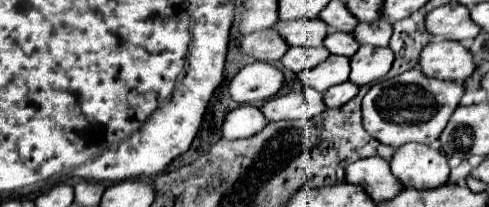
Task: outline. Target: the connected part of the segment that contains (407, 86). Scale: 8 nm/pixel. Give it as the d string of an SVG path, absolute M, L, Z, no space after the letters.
M410 69L394 79L382 79L378 81L362 99L362 123L364 123L364 129L374 137L378 139L380 143L384 145L390 145L390 147L400 147L404 143L434 143L440 133L444 131L446 123L450 121L452 117L452 111L460 105L460 99L464 95L464 85L462 83L456 83L456 81L442 81L442 79L434 79L434 77L426 77L420 69Z

